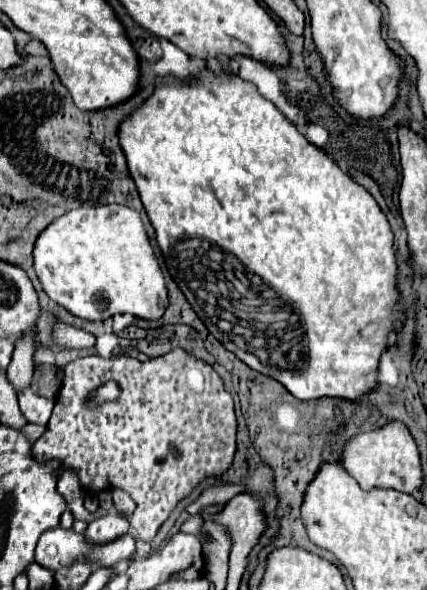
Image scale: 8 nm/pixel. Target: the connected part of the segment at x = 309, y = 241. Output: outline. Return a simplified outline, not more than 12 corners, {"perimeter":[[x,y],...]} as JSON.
{"perimeter":[[252,83],[118,137],[208,331],[302,401],[406,325],[386,215]]}

